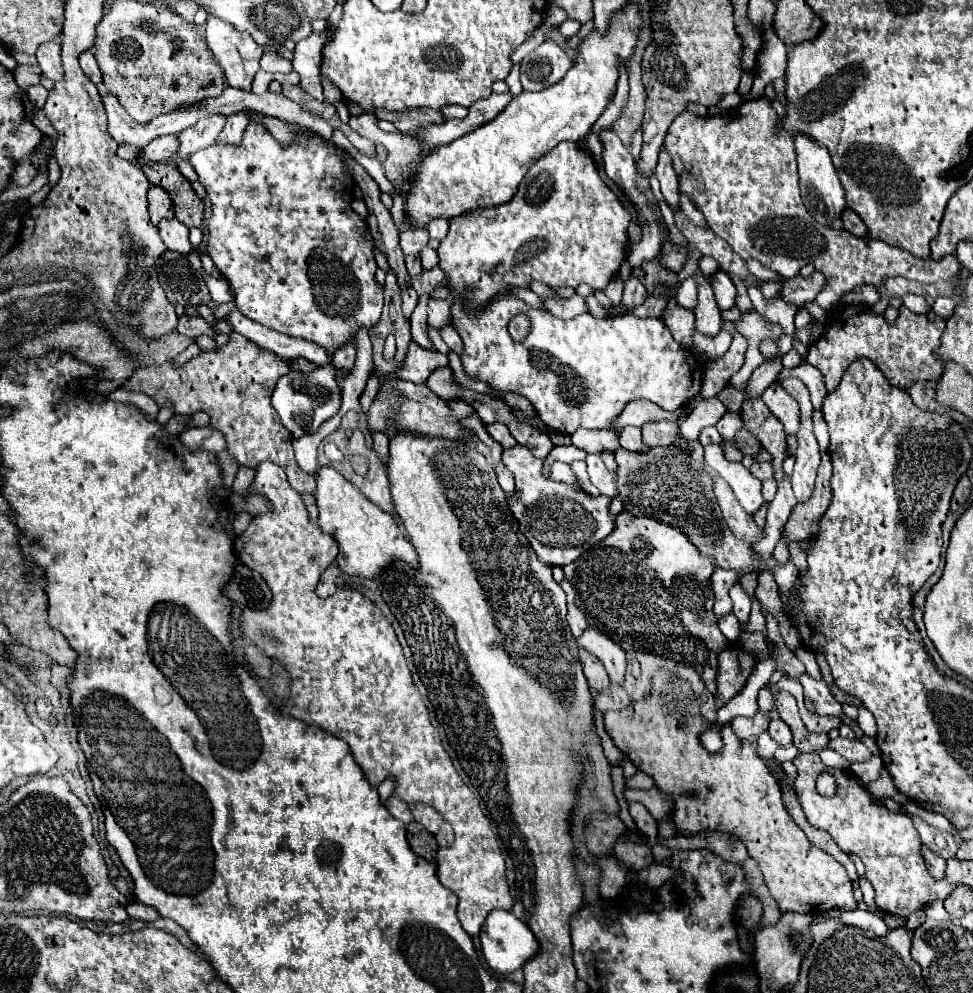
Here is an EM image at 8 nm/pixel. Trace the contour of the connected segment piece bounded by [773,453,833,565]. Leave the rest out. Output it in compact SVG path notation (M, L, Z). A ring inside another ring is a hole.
M821 453L821 467L817 473L817 483L811 499L807 503L797 503L789 515L789 521L785 523L785 529L781 533L781 539L773 551L773 559L779 565L785 565L789 555L789 543L801 541L807 537L815 537L819 531L819 521L823 517L823 511L827 511L827 505L831 503L831 475L833 465L829 453Z

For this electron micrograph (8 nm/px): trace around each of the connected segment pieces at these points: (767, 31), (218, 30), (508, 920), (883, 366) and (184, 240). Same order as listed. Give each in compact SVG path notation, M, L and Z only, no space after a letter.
M773 25L763 29L763 49L757 59L757 73L749 99L763 97L763 89L777 77L785 75L787 65L787 45L777 37Z
M213 15L205 23L205 37L215 59L221 63L229 85L251 91L263 47L259 47L249 33L239 33L233 25Z
M495 909L493 913L489 913L479 937L481 937L483 957L485 957L487 965L499 975L515 973L539 949L539 943L537 943L535 935L531 933L531 929L527 929L527 925L523 921L519 921L511 911L503 911L503 909Z
M847 305L831 313L827 333L809 347L807 363L811 363L825 375L825 385L829 391L839 385L839 379L843 377L847 365L859 357L871 359L883 371L891 385L907 389L911 381L927 381L941 377L943 359L935 351L941 345L943 329L945 319L935 317L933 321L927 315L909 311L907 307L899 309L899 319L895 321L895 325L887 325L881 315L871 313L867 307L863 309L857 305Z
M165 219L159 223L159 237L165 241L169 251L177 251L187 255L193 247L189 243L189 229L181 225L177 219Z

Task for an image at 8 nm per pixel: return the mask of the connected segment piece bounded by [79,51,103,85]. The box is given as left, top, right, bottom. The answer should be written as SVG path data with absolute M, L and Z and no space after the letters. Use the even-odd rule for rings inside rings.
M85 51L85 53L81 53L79 61L81 61L81 69L83 69L83 73L85 73L95 85L101 85L101 83L103 83L103 79L101 79L103 75L101 75L101 69L99 69L99 65L97 65L97 61L95 61L93 51Z

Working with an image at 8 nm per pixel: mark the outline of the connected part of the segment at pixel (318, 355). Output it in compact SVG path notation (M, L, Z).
M231 311L223 317L223 321L227 321L235 333L243 335L245 339L253 341L255 345L263 347L263 349L269 349L285 359L297 359L297 357L305 357L307 361L311 363L317 363L317 365L323 365L323 363L329 363L329 355L325 353L325 349L321 349L319 345L311 343L311 341L305 341L305 339L295 339L295 337L287 337L287 335L281 335L277 331L271 331L247 317L243 317L243 313L239 311Z

